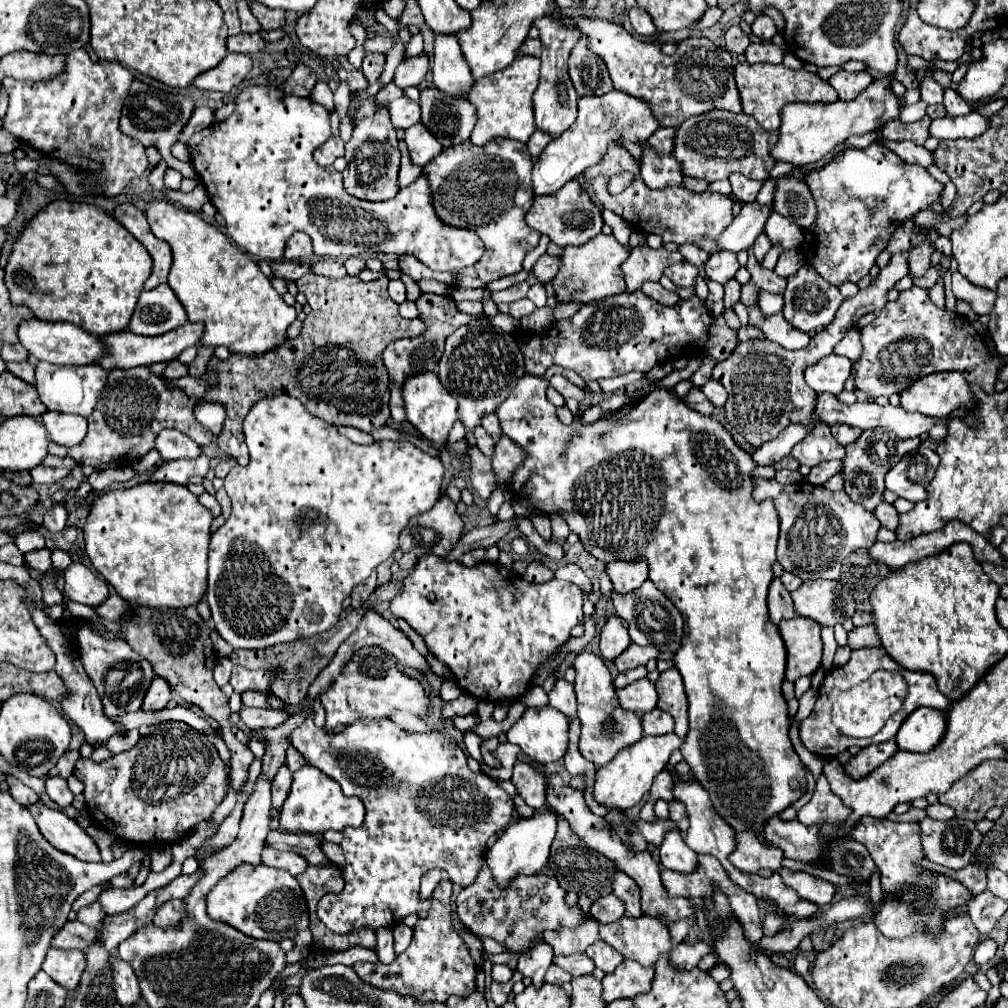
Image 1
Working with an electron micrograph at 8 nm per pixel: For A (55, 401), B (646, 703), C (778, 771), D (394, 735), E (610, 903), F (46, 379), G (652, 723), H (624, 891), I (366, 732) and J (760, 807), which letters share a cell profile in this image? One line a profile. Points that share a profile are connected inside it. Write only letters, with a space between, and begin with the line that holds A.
A F
B
C J
D I
E
G
H

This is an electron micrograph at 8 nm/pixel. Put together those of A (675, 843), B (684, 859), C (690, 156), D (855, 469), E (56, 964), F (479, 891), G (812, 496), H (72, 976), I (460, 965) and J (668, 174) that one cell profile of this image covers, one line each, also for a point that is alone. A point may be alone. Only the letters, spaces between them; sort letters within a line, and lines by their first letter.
A B
C
D
E H
F
G
I
J

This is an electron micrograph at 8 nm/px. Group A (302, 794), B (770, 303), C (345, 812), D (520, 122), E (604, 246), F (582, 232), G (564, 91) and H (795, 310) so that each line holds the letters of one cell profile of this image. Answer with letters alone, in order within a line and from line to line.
A C
B
D
E
F
G
H

